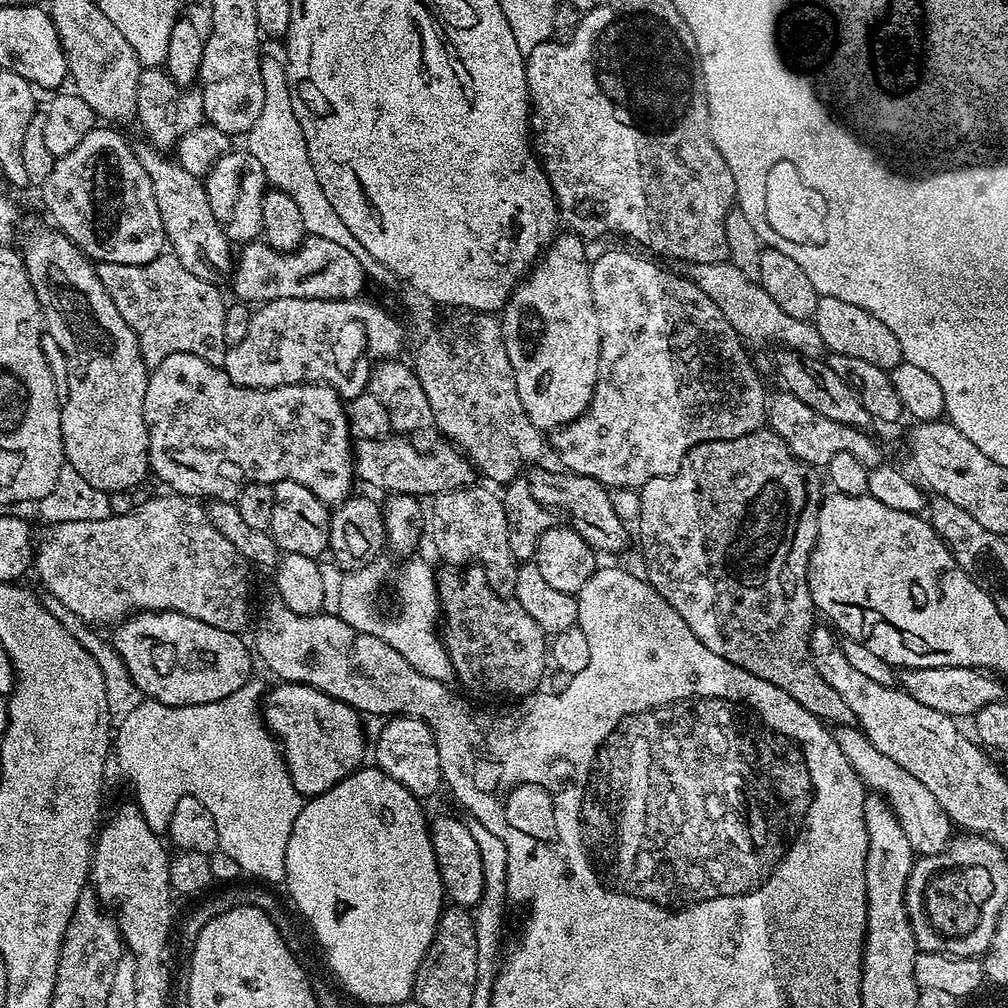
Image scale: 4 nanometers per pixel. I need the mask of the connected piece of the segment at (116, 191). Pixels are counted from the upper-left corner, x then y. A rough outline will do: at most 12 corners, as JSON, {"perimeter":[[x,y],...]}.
{"perimeter":[[92,128],[42,186],[89,260],[145,264],[162,214],[133,145]]}

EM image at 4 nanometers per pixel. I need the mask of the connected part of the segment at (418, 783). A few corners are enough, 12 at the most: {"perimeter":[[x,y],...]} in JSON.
{"perimeter":[[396,714],[374,746],[375,767],[426,800],[441,787],[428,724]]}

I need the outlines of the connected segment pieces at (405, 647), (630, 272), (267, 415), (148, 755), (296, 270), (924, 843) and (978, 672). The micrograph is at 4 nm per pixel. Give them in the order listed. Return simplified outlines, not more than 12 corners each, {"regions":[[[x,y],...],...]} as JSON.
{"regions":[[[408,558],[380,620],[376,564],[339,577],[334,612],[394,646],[426,678],[454,673],[435,573]],[[639,251],[591,261],[600,327],[561,469],[609,490],[765,427],[726,314]],[[170,354],[148,373],[148,466],[177,496],[246,484],[353,495],[329,384],[238,386]],[[266,688],[143,702],[114,760],[150,830],[198,798],[245,877],[284,884]],[[305,235],[292,252],[243,245],[235,299],[355,300],[362,262]],[[833,727],[865,789],[888,801],[921,857],[954,825],[944,807],[859,727]],[[962,666],[903,668],[910,698],[972,718],[1006,695],[995,675]]]}

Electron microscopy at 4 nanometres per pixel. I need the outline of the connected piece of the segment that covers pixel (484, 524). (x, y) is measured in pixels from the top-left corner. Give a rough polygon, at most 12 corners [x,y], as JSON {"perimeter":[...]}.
{"perimeter":[[459,488],[431,497],[426,532],[448,566],[479,566],[514,597],[503,499]]}

